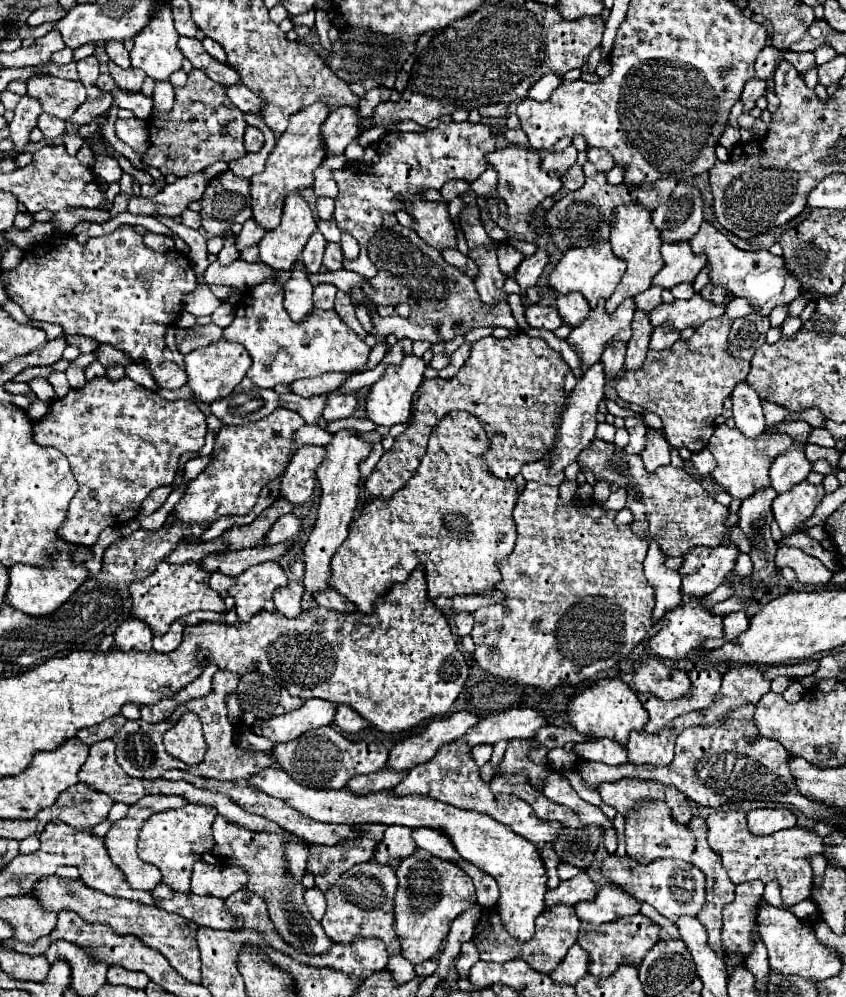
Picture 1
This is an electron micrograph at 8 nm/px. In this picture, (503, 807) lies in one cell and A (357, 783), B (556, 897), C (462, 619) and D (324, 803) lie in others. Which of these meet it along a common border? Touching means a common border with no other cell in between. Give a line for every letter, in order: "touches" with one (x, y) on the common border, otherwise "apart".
A: touches (400, 781)
B: apart
C: apart
D: touches (470, 810)

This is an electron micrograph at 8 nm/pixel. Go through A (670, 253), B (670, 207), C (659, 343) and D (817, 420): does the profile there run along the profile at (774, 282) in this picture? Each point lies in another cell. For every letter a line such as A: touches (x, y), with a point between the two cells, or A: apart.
A: touches (698, 252)
B: touches (698, 230)
C: apart
D: apart

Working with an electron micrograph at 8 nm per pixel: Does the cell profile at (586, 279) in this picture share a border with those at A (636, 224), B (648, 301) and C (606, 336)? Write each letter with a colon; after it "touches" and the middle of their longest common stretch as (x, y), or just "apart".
A: touches (622, 273)
B: apart
C: touches (597, 302)

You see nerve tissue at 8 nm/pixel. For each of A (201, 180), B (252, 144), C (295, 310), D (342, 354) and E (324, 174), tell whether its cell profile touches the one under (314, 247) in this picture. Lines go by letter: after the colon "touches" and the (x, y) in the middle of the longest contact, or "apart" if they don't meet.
A: apart
B: apart
C: touches (304, 265)
D: apart
E: apart

